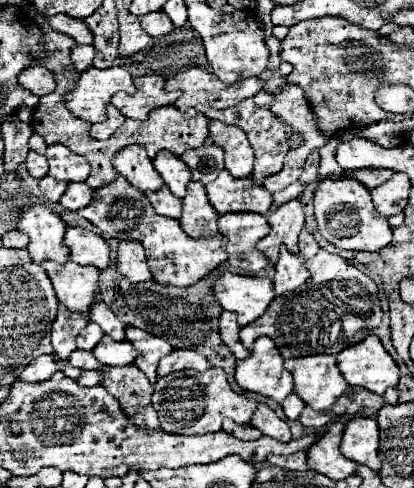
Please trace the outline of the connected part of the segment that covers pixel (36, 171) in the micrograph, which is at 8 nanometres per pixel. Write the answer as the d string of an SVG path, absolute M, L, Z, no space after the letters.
M32 150L28 152L28 158L26 158L24 164L26 164L30 176L36 178L36 180L40 180L40 178L44 178L44 176L48 174L48 162L46 162L46 156L40 156L40 154L32 152Z

